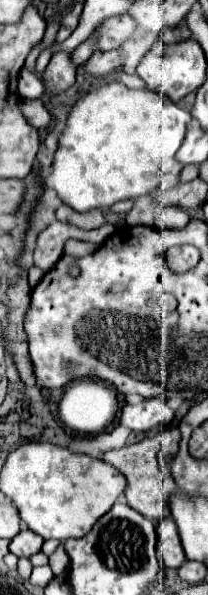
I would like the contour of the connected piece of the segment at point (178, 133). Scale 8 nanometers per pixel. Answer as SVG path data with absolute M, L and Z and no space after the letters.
M119 82L105 84L85 94L73 106L69 124L65 126L65 136L61 136L59 150L53 160L53 170L45 178L45 184L77 212L89 212L93 208L107 210L115 202L135 200L139 196L151 194L161 188L161 176L165 172L179 174L179 162L175 160L175 154L185 138L189 122L191 114L187 110L181 110L177 104L165 96L159 96L157 92L131 90Z

